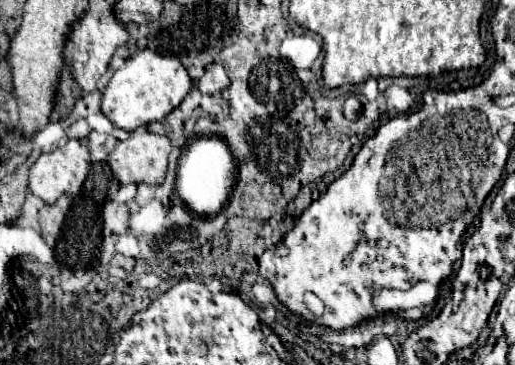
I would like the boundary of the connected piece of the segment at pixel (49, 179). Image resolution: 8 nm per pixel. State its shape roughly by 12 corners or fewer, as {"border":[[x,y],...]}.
{"border":[[67,141],[41,155],[29,189],[45,203],[75,197],[89,173],[89,149]]}

